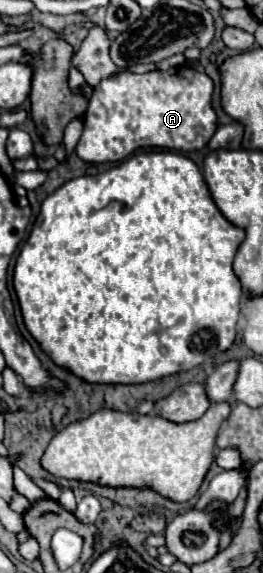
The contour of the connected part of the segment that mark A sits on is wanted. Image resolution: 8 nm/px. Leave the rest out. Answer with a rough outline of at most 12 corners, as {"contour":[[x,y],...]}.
{"contour":[[122,72],[90,96],[76,154],[202,150],[212,80]]}

